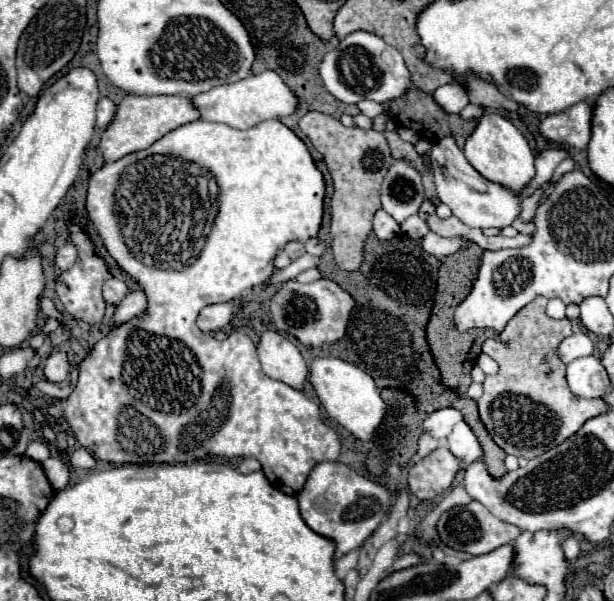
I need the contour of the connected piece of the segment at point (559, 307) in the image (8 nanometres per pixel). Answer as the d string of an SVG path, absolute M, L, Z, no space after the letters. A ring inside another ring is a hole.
M552 298L552 300L548 302L548 306L546 306L546 314L548 314L550 318L564 318L564 310L566 310L566 304L560 302L558 298Z

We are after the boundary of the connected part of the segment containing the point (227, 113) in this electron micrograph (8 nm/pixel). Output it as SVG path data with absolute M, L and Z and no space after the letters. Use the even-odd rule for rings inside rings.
M264 70L262 74L250 74L248 78L234 84L216 86L204 94L194 96L192 100L202 114L202 120L224 122L238 130L248 130L264 120L290 116L298 110L298 104L300 104L300 98L296 96L296 92L274 70Z

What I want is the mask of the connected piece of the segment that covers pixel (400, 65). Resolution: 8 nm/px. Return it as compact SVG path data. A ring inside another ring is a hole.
M352 32L330 50L320 62L320 76L326 90L344 104L358 104L360 100L376 100L380 104L396 100L412 86L412 74L404 64L402 54L388 46L372 32Z

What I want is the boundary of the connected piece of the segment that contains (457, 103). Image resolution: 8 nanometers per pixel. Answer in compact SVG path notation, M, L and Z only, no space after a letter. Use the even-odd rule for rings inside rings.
M440 86L434 90L434 100L446 110L446 112L454 112L458 114L466 104L468 104L468 94L466 92L450 92L450 86Z

